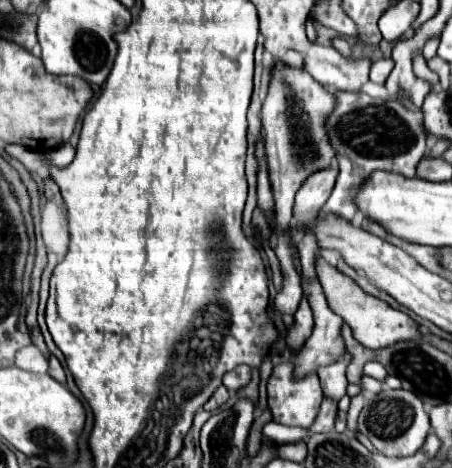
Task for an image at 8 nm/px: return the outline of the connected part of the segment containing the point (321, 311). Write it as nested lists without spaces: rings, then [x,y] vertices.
[[[309,281],[305,285],[305,291],[309,295],[309,303],[315,317],[315,329],[311,337],[305,341],[301,353],[295,357],[297,377],[313,373],[321,365],[331,365],[343,351],[343,339],[341,339],[341,325],[343,319],[333,313],[325,301],[323,289],[317,281]]]

